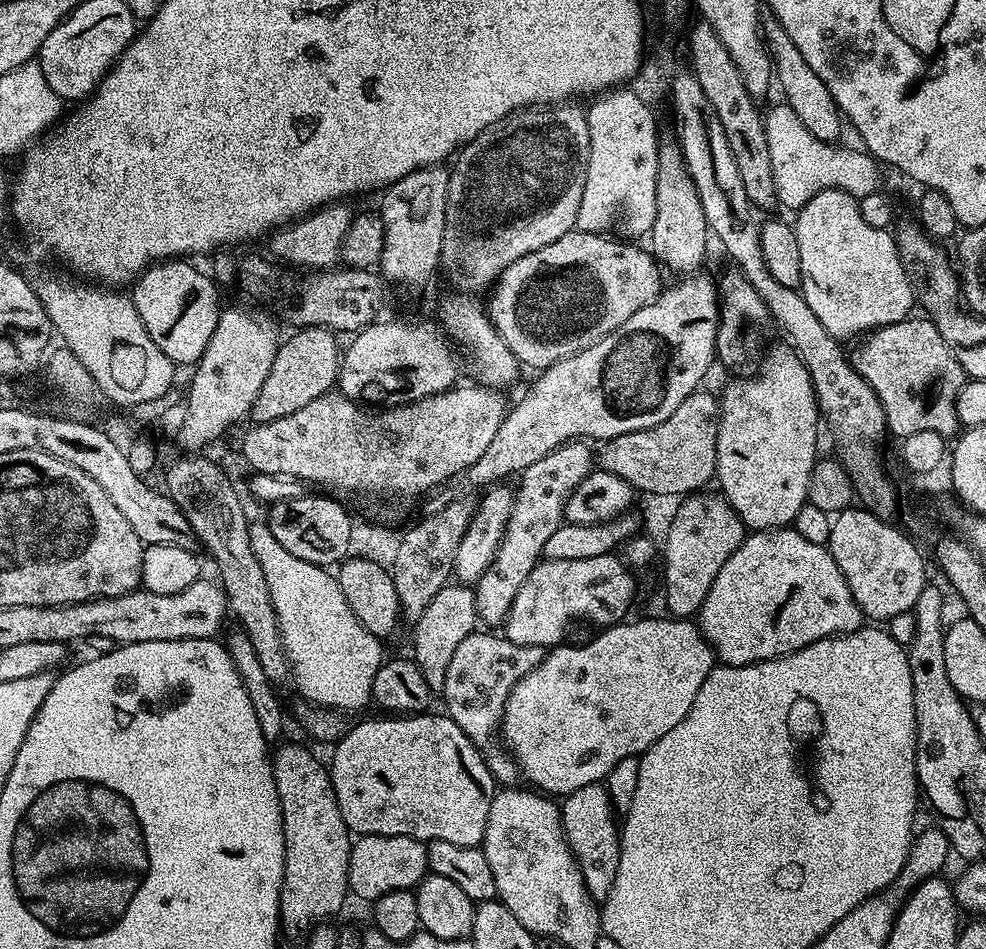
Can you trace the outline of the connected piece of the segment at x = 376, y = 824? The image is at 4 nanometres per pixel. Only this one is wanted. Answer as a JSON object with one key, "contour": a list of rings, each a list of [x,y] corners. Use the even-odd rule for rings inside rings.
{"contour":[[[404,714],[399,718],[384,718],[388,720],[364,720],[361,724],[353,723],[348,731],[336,741],[330,763],[330,775],[334,794],[338,798],[338,810],[342,810],[342,818],[346,822],[349,833],[357,837],[362,836],[405,836],[415,840],[438,842],[452,842],[454,846],[463,848],[478,848],[484,843],[486,834],[486,818],[490,818],[490,802],[498,791],[498,785],[493,780],[490,770],[486,766],[480,749],[472,740],[455,724],[447,714],[432,716],[433,714]]]}

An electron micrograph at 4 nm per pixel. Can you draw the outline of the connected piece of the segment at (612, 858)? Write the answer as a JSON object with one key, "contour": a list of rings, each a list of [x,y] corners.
{"contour":[[[603,783],[578,786],[578,790],[563,797],[559,809],[564,837],[580,868],[586,890],[593,900],[602,902],[610,894],[610,886],[614,886],[614,874],[618,874],[620,861],[618,813],[612,807],[610,794]]]}

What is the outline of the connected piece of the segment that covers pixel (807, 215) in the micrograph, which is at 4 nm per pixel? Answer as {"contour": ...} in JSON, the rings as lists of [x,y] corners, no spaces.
{"contour":[[[826,189],[810,198],[795,213],[794,227],[798,238],[798,251],[802,253],[802,282],[799,291],[806,298],[806,306],[835,340],[847,342],[851,336],[863,337],[878,328],[885,328],[899,320],[909,319],[914,304],[914,285],[904,269],[896,237],[889,229],[875,228],[862,218],[860,201],[840,189]]]}

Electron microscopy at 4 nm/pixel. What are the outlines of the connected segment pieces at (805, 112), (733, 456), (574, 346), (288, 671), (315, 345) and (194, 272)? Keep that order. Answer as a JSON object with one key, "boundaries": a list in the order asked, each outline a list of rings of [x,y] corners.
{"boundaries":[[[[771,9],[761,11],[760,28],[772,57],[775,83],[778,88],[780,84],[781,90],[784,91],[783,99],[793,108],[794,114],[798,116],[802,126],[806,126],[814,138],[835,145],[840,140],[838,138],[843,134],[844,128],[846,129],[846,120],[840,107],[836,105],[835,98],[830,94],[828,84],[822,82],[822,78],[818,78],[818,74],[814,74],[814,70],[810,70],[806,58],[802,58],[802,50],[798,50],[798,46],[794,46],[790,34],[786,34],[786,30],[781,23],[777,22]]],[[[769,347],[766,352],[768,357],[764,360],[764,372],[726,385],[724,396],[719,397],[720,425],[715,479],[718,484],[720,480],[719,491],[736,511],[745,529],[757,532],[795,525],[798,510],[808,503],[810,474],[818,459],[816,439],[820,436],[820,428],[822,432],[820,405],[816,402],[810,374],[791,347],[783,347]]],[[[573,230],[550,242],[550,246],[542,246],[542,250],[534,250],[518,258],[518,262],[510,262],[510,266],[502,270],[486,300],[488,316],[502,342],[510,346],[525,369],[543,370],[562,358],[570,358],[586,350],[586,346],[594,346],[598,338],[618,330],[630,314],[642,310],[642,306],[660,295],[660,265],[651,251],[644,249],[643,252],[632,244],[635,243],[621,242],[608,234]]],[[[204,454],[180,455],[184,456],[169,462],[164,472],[163,487],[182,514],[186,514],[186,522],[190,522],[203,551],[212,555],[220,571],[218,580],[224,589],[231,615],[236,615],[240,623],[237,624],[239,631],[244,632],[250,646],[254,646],[254,654],[258,654],[258,662],[262,662],[266,678],[270,678],[274,686],[289,683],[292,680],[292,667],[282,646],[278,618],[270,598],[270,586],[266,586],[266,574],[262,574],[262,566],[252,549],[253,533],[248,532],[244,504],[235,486],[228,481],[227,474],[214,461],[207,460]]],[[[310,327],[295,331],[281,343],[279,350],[275,354],[274,365],[270,368],[270,373],[266,376],[266,381],[262,384],[262,389],[255,398],[250,416],[255,423],[265,424],[268,421],[276,421],[284,418],[288,414],[294,414],[295,410],[300,410],[307,403],[322,397],[333,389],[339,377],[340,348],[336,346],[337,337],[326,328]]],[[[173,258],[159,261],[147,268],[138,276],[130,290],[135,309],[142,319],[147,333],[153,338],[155,344],[175,365],[195,365],[209,345],[210,337],[218,324],[222,311],[222,303],[218,296],[219,287],[216,282],[204,271],[190,265],[189,261]]]]}

